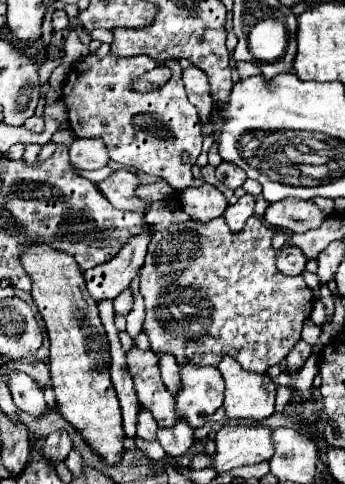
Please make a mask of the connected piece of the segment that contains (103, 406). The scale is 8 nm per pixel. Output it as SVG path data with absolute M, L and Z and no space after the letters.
M46 243L22 247L20 263L32 281L32 299L44 319L50 339L50 375L58 411L72 423L90 447L106 461L120 461L124 431L116 391L110 383L108 363L110 347L104 325L98 317L96 301L90 297L76 259L64 251L56 251Z

